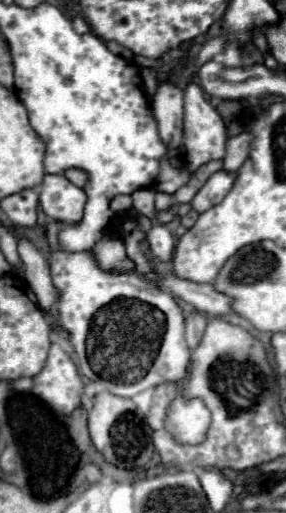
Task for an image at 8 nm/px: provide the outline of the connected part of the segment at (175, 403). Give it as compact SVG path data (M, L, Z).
M179 395L171 401L167 411L167 431L177 443L185 445L197 445L205 441L207 429L211 423L211 413L205 407L203 399L193 399Z

